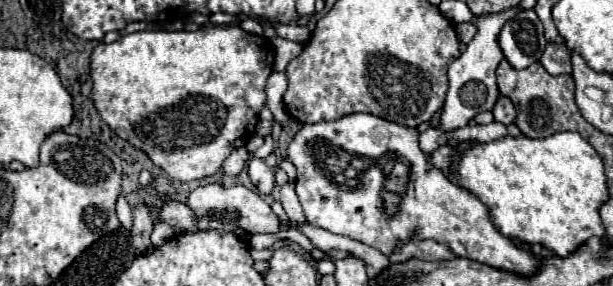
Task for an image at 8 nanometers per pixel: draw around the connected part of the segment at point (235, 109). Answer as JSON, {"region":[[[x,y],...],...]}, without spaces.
{"region":[[[227,25],[227,27],[201,27],[199,31],[137,31],[131,35],[123,35],[121,39],[113,43],[99,43],[91,53],[91,81],[93,81],[93,103],[99,113],[99,117],[127,143],[131,143],[135,149],[141,149],[147,153],[147,157],[153,161],[153,165],[161,167],[171,179],[189,183],[197,179],[205,179],[215,175],[221,169],[221,163],[231,155],[233,149],[247,145],[247,141],[255,135],[255,127],[259,123],[259,113],[265,105],[265,85],[273,71],[273,59],[275,49],[267,37],[259,37],[253,33],[243,31],[239,25]]]}

